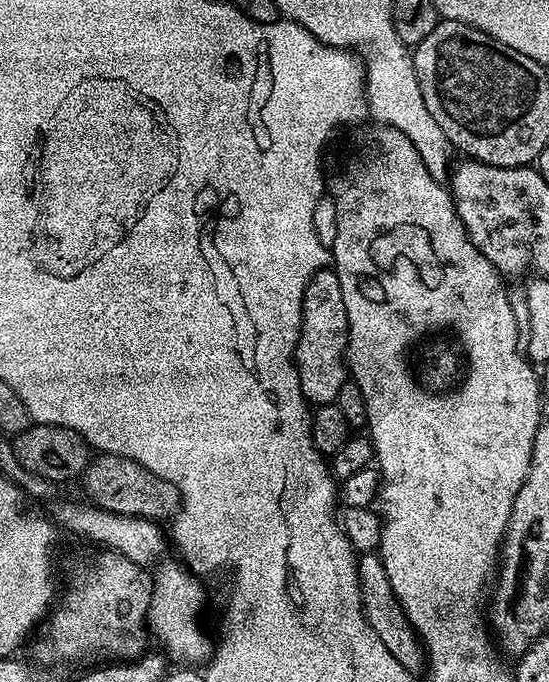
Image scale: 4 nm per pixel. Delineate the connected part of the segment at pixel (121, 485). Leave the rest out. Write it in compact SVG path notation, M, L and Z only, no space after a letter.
M100 454L89 463L82 473L84 492L97 508L123 516L140 516L144 520L157 522L167 521L175 517L180 507L180 491L174 482L166 482L166 478L158 478L158 474L150 474L146 466L138 466L130 458Z

